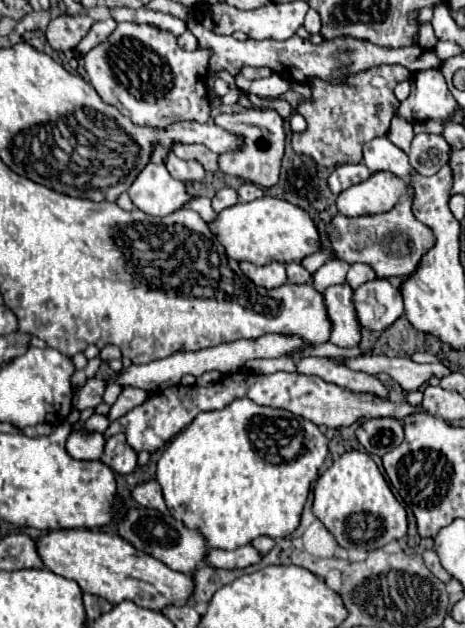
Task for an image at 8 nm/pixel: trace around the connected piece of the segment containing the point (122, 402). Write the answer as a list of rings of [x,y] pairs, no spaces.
[[[134,387],[122,389],[122,393],[120,393],[118,399],[116,399],[116,403],[110,407],[108,421],[116,421],[120,415],[126,415],[132,407],[144,403],[146,399],[148,399],[148,393],[142,391],[142,389],[134,389]]]

